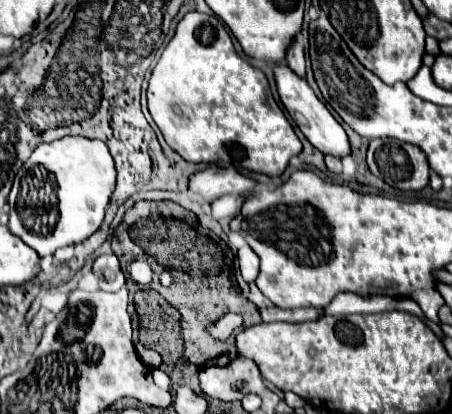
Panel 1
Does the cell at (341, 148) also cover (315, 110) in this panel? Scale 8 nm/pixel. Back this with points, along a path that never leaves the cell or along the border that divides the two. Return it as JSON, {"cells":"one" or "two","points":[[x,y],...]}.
{"cells":"one","points":[[325,128]]}

